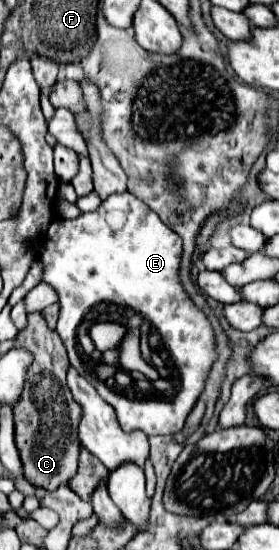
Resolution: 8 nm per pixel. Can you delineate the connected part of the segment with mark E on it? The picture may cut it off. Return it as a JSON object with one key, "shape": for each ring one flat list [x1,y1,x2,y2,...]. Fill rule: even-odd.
{"shape":[[132,193,122,195,110,195,100,203,96,211,80,213,76,219,56,219,48,229,48,241,46,251,40,255,40,261,44,265,42,283,48,283,54,287,58,295,60,315,56,331,62,337,70,365,82,371,82,375,94,383,96,391,102,395,106,403,110,403,116,409,118,421,124,431,140,429,146,435,174,435,182,429,188,413,192,411,196,399,200,397,204,389,206,375,216,359,216,345,214,345,214,331,206,315,194,307,190,297,184,293,180,279,178,279,178,263,182,255,182,239,140,199,134,199],[122,307,130,307,132,311,140,313,144,317,144,349,148,347,152,351,152,365,158,369,160,377,172,383,170,395,150,393,146,387,138,387,136,381,132,381,128,387,120,387,114,379,116,367,106,365,100,359,100,353,84,353,80,341,78,341,78,327,86,317,106,317,102,313,122,313]]}

